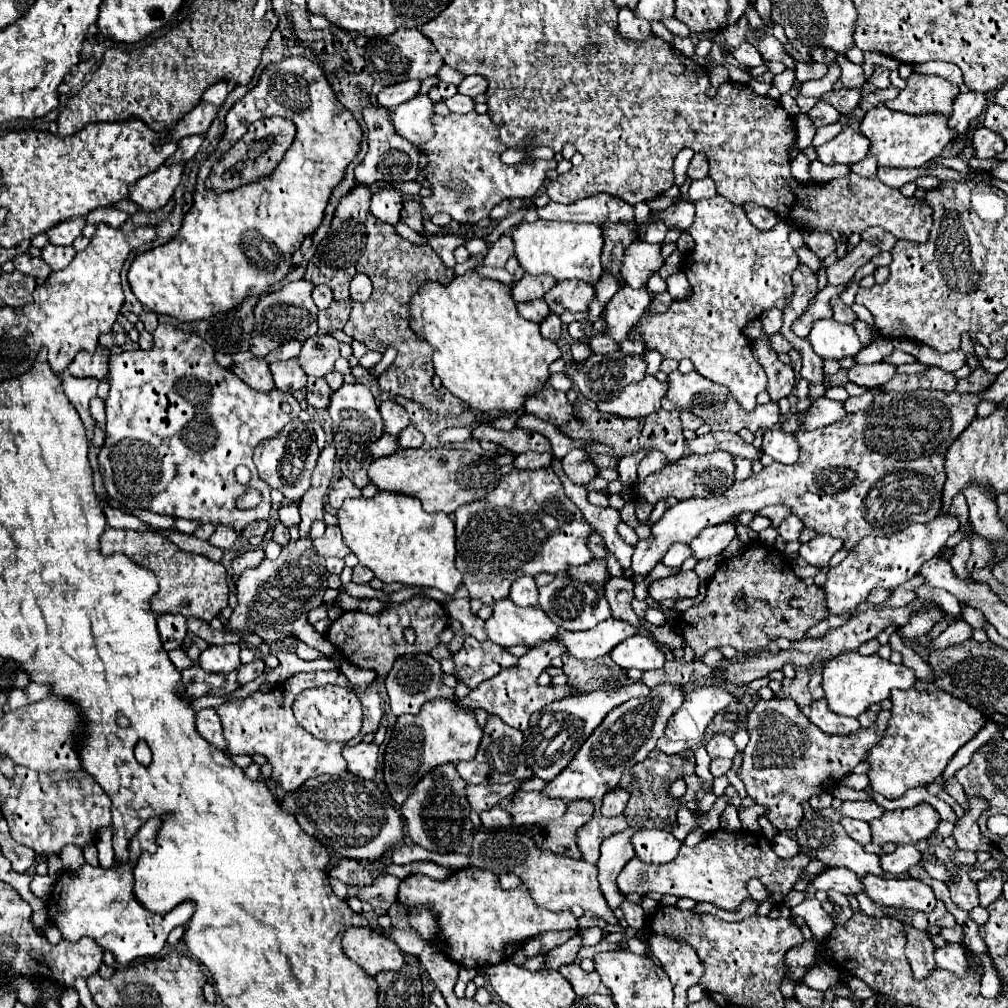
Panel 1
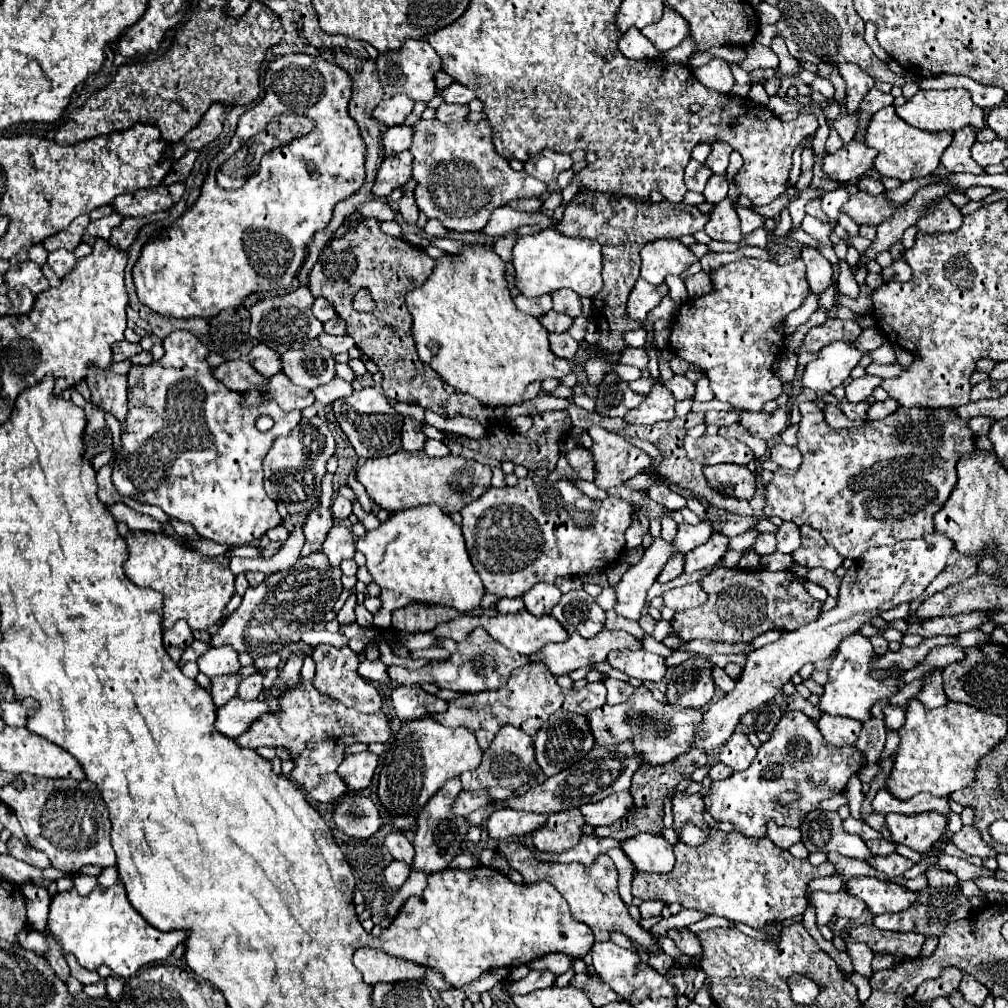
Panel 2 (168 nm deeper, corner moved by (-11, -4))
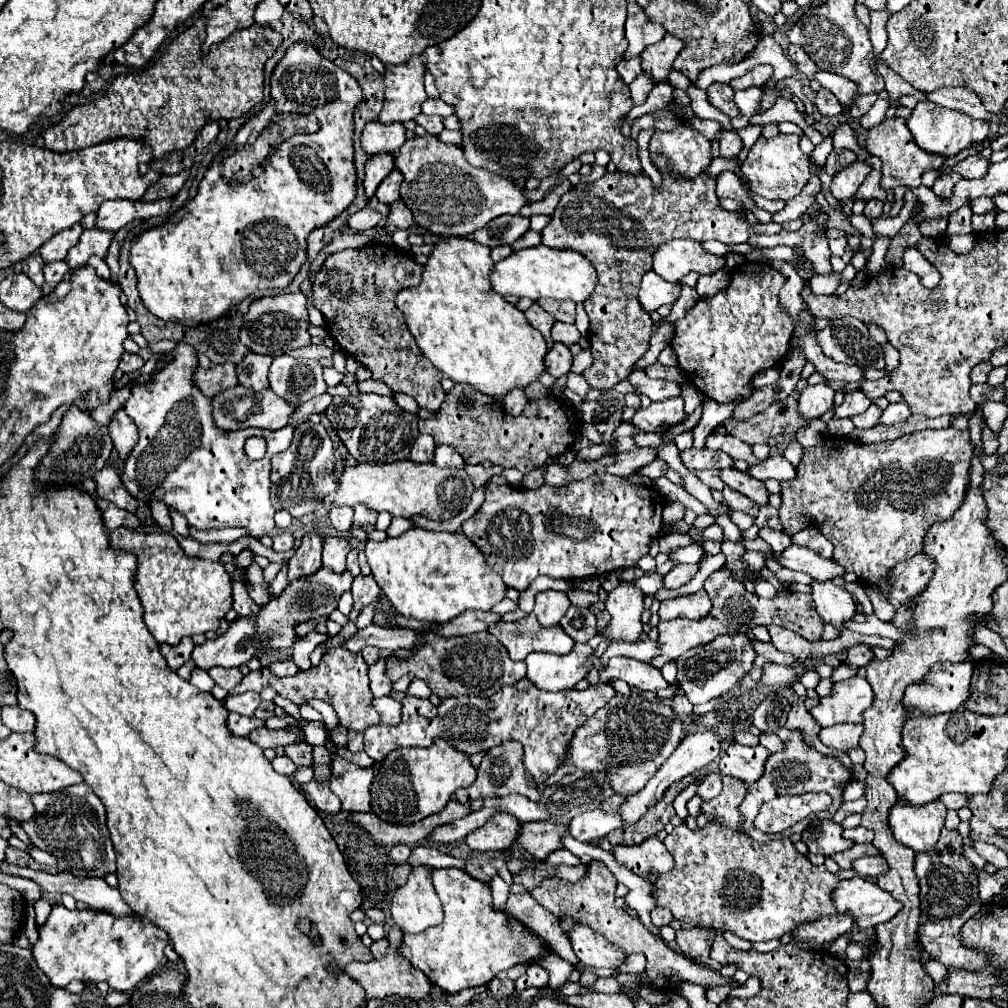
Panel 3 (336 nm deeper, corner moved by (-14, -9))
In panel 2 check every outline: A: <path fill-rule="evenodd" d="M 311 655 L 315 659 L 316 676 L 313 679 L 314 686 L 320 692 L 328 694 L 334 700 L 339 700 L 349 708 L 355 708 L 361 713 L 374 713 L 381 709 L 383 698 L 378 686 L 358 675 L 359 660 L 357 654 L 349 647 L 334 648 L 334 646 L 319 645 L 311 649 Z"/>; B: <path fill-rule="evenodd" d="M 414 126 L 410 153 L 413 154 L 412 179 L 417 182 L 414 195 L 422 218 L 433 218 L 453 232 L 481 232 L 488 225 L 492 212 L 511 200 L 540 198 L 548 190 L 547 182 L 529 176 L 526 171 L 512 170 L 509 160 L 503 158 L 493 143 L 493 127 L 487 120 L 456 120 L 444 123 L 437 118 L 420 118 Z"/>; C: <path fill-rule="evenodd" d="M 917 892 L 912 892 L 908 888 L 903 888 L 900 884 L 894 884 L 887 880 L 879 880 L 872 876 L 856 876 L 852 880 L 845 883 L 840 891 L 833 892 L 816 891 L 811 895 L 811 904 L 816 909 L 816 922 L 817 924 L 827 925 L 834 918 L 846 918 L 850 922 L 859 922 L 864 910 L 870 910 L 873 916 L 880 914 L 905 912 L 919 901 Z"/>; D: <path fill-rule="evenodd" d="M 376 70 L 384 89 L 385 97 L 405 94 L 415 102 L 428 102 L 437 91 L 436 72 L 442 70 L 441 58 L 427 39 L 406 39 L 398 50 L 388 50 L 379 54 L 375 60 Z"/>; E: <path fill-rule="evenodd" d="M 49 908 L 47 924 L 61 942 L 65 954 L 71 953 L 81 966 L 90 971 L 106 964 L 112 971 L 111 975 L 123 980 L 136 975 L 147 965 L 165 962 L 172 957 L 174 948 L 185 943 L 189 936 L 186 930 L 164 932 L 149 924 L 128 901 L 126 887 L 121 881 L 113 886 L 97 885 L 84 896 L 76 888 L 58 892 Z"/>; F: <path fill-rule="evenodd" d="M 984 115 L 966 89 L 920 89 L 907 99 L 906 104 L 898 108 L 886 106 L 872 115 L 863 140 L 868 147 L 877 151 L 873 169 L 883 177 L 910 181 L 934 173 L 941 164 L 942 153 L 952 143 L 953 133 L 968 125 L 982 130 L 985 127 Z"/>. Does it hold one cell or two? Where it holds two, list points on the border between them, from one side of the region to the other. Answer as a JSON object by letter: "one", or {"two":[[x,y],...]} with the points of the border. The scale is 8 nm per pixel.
{"A":"one","B":"one","C":{"two":[[845,886],[849,892],[859,897],[867,908]]},"D":"one","E":"one","F":{"two":[[895,108],[894,110],[911,125],[930,131],[953,132]]}}

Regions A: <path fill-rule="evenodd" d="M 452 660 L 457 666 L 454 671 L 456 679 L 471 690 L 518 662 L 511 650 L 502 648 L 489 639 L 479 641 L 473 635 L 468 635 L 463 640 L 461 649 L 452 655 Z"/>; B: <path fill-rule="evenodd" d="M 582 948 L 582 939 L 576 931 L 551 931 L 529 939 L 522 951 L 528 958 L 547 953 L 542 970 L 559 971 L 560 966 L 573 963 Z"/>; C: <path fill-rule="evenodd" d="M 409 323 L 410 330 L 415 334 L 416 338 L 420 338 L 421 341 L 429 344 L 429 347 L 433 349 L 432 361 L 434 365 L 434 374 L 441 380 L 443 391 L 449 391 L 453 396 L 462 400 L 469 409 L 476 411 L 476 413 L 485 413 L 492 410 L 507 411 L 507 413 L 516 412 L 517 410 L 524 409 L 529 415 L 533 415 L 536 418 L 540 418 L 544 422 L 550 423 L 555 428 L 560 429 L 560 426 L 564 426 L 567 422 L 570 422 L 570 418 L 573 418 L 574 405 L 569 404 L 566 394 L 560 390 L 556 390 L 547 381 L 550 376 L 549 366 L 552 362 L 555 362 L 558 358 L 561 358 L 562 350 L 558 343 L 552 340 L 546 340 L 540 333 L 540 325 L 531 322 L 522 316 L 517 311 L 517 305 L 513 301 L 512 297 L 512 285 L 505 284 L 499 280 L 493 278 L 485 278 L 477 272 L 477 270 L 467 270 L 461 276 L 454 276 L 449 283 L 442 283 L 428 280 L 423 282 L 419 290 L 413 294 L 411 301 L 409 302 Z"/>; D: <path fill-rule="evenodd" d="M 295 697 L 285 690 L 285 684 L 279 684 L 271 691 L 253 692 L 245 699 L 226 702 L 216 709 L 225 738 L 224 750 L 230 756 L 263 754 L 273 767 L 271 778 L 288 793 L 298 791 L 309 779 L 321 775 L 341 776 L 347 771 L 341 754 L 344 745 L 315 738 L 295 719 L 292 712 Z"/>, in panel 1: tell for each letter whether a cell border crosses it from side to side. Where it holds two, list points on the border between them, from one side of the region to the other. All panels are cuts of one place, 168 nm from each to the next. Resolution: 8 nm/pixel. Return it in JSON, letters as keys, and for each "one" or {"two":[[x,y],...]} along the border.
{"A":"one","B":{"two":[[576,933],[561,943],[546,952]]},"C":{"two":[[547,382],[524,401],[523,408]]},"D":"one"}

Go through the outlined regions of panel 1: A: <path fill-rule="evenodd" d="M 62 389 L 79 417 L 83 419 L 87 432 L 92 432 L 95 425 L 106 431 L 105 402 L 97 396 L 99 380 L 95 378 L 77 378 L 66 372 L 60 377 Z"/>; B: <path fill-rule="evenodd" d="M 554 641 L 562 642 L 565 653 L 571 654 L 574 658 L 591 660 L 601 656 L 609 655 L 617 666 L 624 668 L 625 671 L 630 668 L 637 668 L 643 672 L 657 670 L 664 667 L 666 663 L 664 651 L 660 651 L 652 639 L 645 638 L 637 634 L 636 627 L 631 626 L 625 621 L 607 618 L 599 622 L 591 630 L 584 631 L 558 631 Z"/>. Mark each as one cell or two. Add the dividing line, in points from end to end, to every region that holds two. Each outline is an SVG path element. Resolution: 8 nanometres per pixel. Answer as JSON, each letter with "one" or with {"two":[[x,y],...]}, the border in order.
{"A":{"two":[[96,395],[89,401],[88,405],[88,411],[96,423]]},"B":{"two":[[636,634],[621,641],[609,654]]}}

